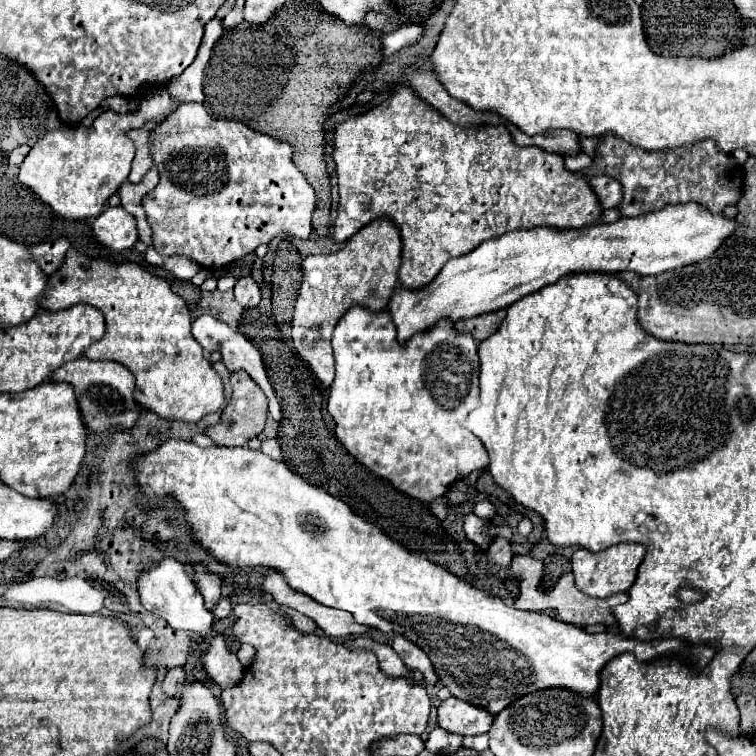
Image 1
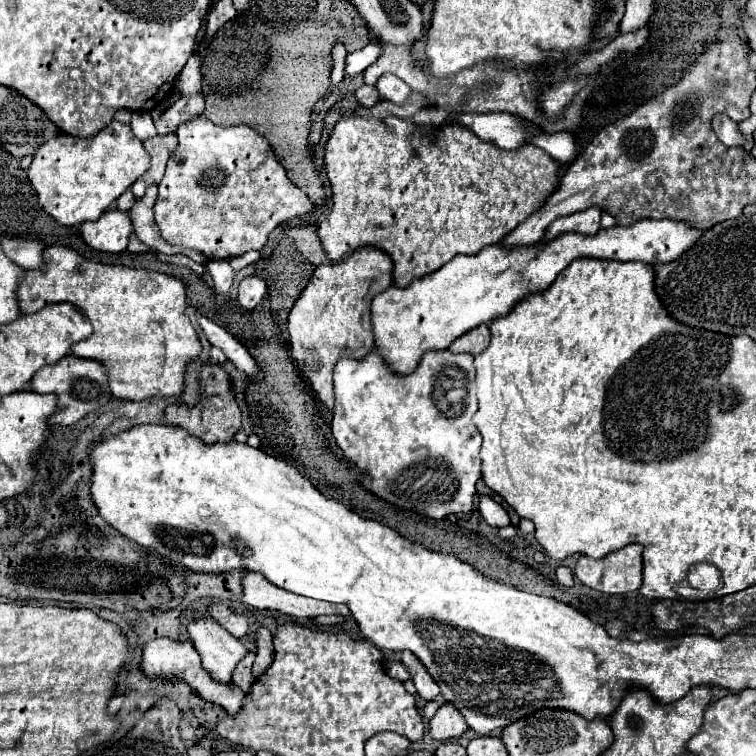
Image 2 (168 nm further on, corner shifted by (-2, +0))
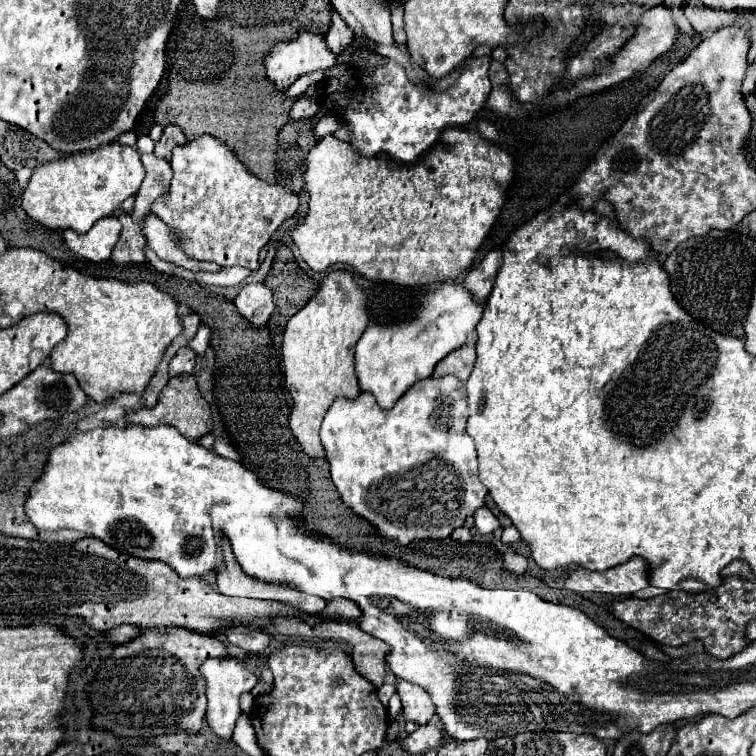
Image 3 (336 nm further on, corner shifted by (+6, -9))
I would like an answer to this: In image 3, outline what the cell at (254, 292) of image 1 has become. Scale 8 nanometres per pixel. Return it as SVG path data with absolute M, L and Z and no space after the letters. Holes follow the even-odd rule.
M261 282L243 286L233 302L237 306L237 312L255 328L263 328L275 310L273 292Z

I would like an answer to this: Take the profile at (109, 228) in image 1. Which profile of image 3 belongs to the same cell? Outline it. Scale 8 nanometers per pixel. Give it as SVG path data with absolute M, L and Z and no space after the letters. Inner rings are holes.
M109 216L109 218L101 218L85 234L63 230L63 238L65 238L65 244L81 258L89 262L105 262L109 260L113 246L119 240L119 232L121 232L119 220L115 216Z

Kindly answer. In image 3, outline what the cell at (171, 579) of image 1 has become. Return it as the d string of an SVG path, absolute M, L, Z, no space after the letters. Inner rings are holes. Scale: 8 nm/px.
M225 658L225 660L205 660L201 666L201 672L207 680L207 700L209 700L209 708L207 708L207 724L211 726L211 730L225 742L231 740L233 736L233 728L237 724L237 718L241 716L241 708L239 708L239 696L243 692L251 692L253 686L257 684L257 676L251 674L245 664L239 658Z

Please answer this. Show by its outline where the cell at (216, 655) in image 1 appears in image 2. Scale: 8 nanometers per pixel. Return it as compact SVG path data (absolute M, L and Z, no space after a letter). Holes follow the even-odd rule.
M159 637L155 641L149 641L145 647L143 647L143 661L141 661L141 669L149 675L149 677L165 677L165 679L171 679L171 677L181 677L185 683L191 685L193 691L197 691L203 699L215 703L215 705L221 705L225 707L227 713L235 713L239 707L241 707L241 699L243 699L243 689L237 687L235 683L227 685L227 683L217 683L211 679L209 671L203 669L201 665L201 659L199 659L199 653L195 651L195 647L190 640L186 641L173 641L169 637Z

